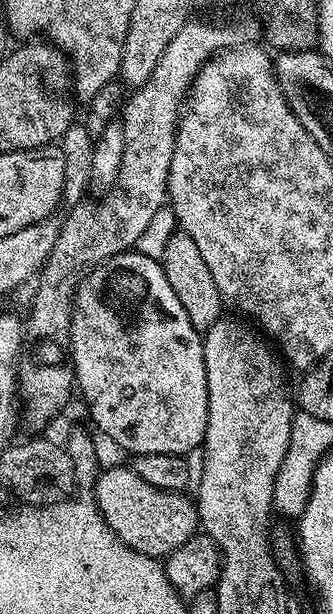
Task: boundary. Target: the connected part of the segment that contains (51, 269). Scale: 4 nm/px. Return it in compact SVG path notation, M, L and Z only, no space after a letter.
M251 18L235 23L195 21L186 22L181 32L169 40L169 48L161 52L161 60L157 60L153 76L149 76L149 80L132 93L135 95L128 102L126 99L122 103L125 146L114 185L102 195L104 198L100 202L84 200L66 211L68 214L63 218L53 252L49 252L47 262L38 275L39 287L31 302L31 315L25 318L23 353L19 356L21 422L31 432L46 431L51 422L67 410L71 390L73 394L77 386L75 367L68 358L71 311L81 275L108 258L138 247L141 232L145 232L145 227L153 221L153 215L164 209L168 201L167 181L175 151L175 131L179 129L181 111L188 101L199 69L216 54L254 43L261 34L260 23Z

